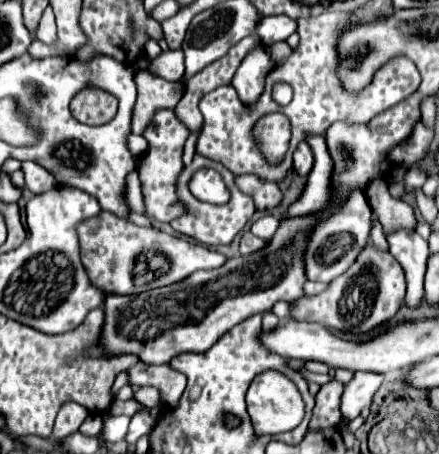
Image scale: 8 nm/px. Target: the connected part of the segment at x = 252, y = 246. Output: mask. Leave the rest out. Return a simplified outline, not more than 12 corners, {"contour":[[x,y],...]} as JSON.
{"contour":[[244,232],[240,254],[248,256],[262,250],[266,240]]}

